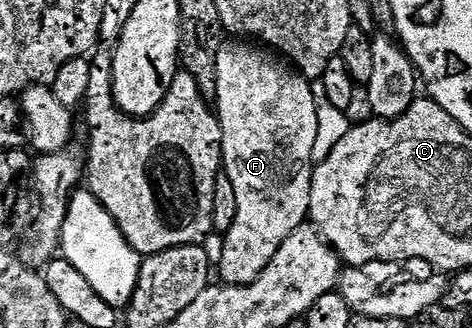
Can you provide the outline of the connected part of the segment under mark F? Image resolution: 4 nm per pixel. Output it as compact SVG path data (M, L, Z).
M247 42L236 44L239 44L236 48L220 47L215 53L213 67L213 108L217 113L221 137L221 168L232 183L236 198L236 214L231 229L222 237L223 249L219 252L219 276L223 279L220 281L227 286L252 284L277 253L278 247L305 224L311 197L311 151L317 137L312 85L270 51Z

